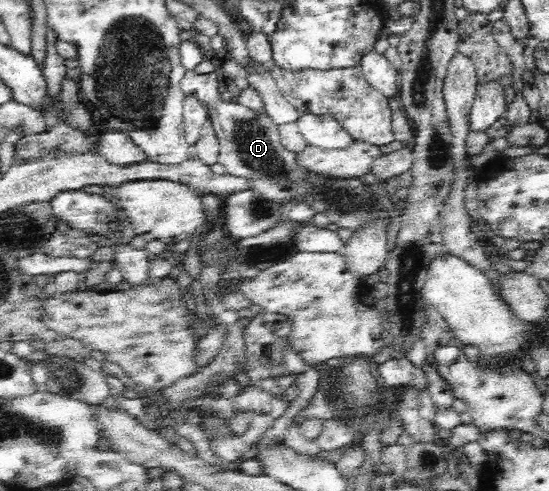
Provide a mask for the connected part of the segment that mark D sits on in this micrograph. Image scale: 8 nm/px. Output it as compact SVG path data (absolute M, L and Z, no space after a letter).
M189 71L181 81L181 88L188 97L194 97L207 105L209 120L213 123L219 145L217 163L221 163L227 169L227 174L245 179L251 192L255 192L271 204L309 204L315 214L323 213L329 218L330 223L335 223L339 228L343 227L347 232L351 231L352 235L378 220L389 222L388 230L393 233L397 213L386 211L375 195L368 190L362 178L335 178L307 170L305 164L299 164L299 154L283 146L278 125L272 122L266 112L258 115L242 107L236 100L220 94L217 88L220 82L219 71L207 74Z

